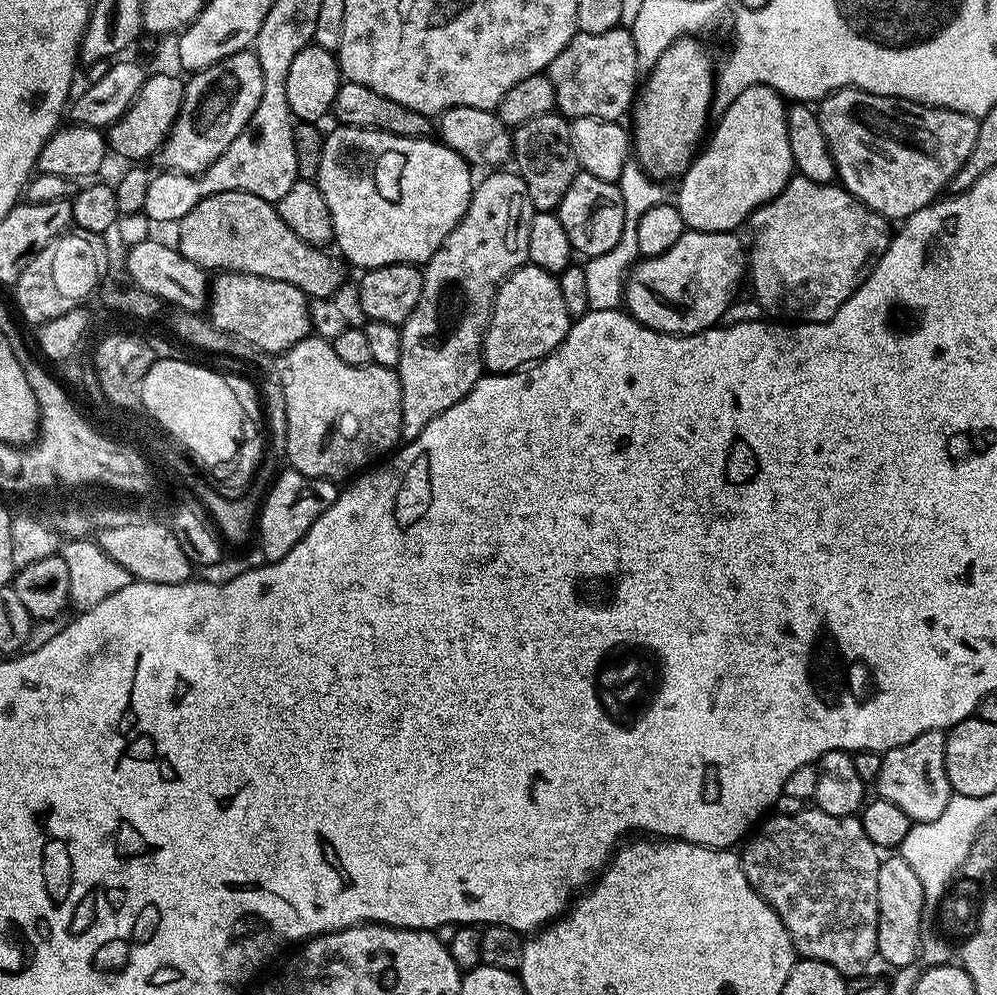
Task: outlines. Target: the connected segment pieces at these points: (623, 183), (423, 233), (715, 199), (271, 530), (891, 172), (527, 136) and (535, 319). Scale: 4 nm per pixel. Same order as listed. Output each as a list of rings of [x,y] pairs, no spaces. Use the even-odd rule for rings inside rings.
[[[629,162],[622,170],[618,183],[622,194],[622,202],[626,206],[622,238],[618,242],[618,246],[614,246],[614,250],[606,250],[606,254],[591,257],[583,265],[586,274],[586,295],[590,297],[588,307],[593,312],[610,310],[611,308],[619,309],[621,307],[624,299],[624,281],[628,273],[631,272],[632,265],[637,263],[638,257],[641,255],[638,246],[638,230],[636,229],[639,219],[651,207],[663,204],[666,200],[666,196],[660,193],[663,185],[649,176],[640,167],[639,163]]]
[[[336,126],[333,129],[332,133],[329,131],[324,137],[322,166],[318,170],[315,183],[320,185],[322,198],[326,198],[326,206],[330,206],[332,234],[335,247],[340,247],[338,249],[339,255],[353,269],[356,267],[360,268],[359,270],[377,268],[378,266],[390,266],[391,264],[415,264],[417,266],[427,264],[430,257],[440,249],[442,242],[450,234],[450,230],[454,230],[454,226],[464,217],[464,212],[468,209],[468,203],[472,197],[472,189],[474,187],[474,179],[472,180],[472,175],[474,175],[473,169],[457,152],[450,150],[447,144],[436,138],[395,136],[389,132],[378,132],[375,128],[346,128]]]
[[[750,86],[730,102],[725,112],[719,113],[706,143],[699,149],[692,164],[679,177],[680,189],[676,192],[674,205],[681,212],[685,229],[694,232],[736,232],[752,213],[770,202],[794,175],[788,133],[788,108],[785,97],[770,86]]]
[[[284,470],[284,473],[273,479],[263,504],[258,513],[258,547],[265,561],[281,560],[294,546],[298,546],[301,538],[308,533],[310,526],[334,506],[339,498],[341,489],[337,481],[310,478],[301,472]]]
[[[840,88],[832,95],[824,97],[823,100],[819,101],[818,115],[822,134],[830,146],[830,154],[836,163],[836,175],[839,183],[851,196],[857,196],[867,208],[874,209],[877,214],[885,216],[890,222],[907,220],[918,210],[922,210],[928,204],[933,203],[943,193],[940,191],[951,185],[954,174],[958,174],[958,170],[966,162],[966,158],[970,158],[970,150],[974,150],[974,142],[980,129],[977,117],[967,116],[949,108],[932,108],[928,104],[915,104],[912,100],[901,100],[899,96],[879,96],[873,92],[863,92],[861,88]]]
[[[549,114],[542,118],[530,118],[530,122],[520,125],[512,132],[512,151],[514,153],[515,171],[526,182],[526,194],[530,194],[530,202],[536,212],[550,212],[559,209],[562,198],[566,198],[566,190],[570,190],[570,182],[574,182],[576,173],[581,171],[578,158],[572,149],[570,124],[559,114]]]
[[[525,262],[500,284],[492,303],[492,317],[484,331],[484,366],[489,373],[503,374],[535,365],[566,338],[570,317],[562,302],[560,281],[553,273]]]

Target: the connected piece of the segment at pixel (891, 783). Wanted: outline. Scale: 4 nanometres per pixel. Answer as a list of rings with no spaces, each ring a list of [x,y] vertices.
[[[940,730],[923,732],[918,738],[883,753],[884,761],[874,785],[875,791],[880,791],[877,792],[879,799],[894,802],[894,806],[906,810],[913,822],[938,818],[954,794],[944,765],[944,737],[945,733]]]

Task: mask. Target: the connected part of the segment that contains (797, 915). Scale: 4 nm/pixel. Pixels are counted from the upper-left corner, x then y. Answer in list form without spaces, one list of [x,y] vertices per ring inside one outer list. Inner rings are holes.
[[[808,806],[793,816],[776,814],[773,817],[773,820],[765,819],[747,837],[744,852],[739,853],[742,870],[750,886],[754,886],[756,893],[778,914],[792,936],[792,947],[801,957],[826,962],[845,978],[853,978],[871,960],[877,959],[881,849],[866,838],[866,830],[862,830],[862,822],[856,816],[835,816]]]

